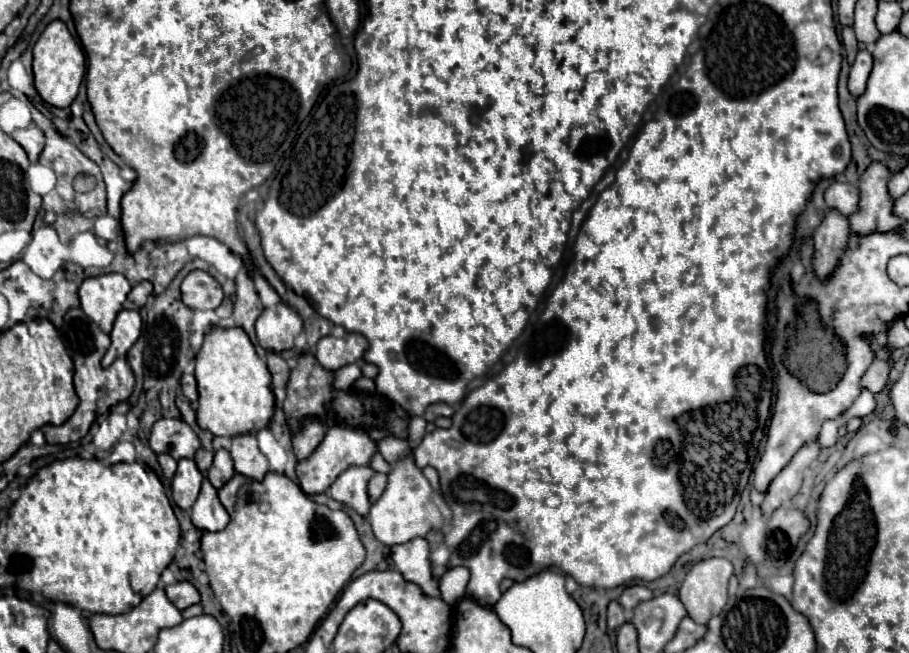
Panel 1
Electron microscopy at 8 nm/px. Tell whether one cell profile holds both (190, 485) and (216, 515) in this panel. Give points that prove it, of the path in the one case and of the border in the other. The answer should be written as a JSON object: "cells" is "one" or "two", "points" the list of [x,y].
{"cells":"two","points":[[190,512],[192,506],[194,505],[194,502],[198,499],[204,476]]}

